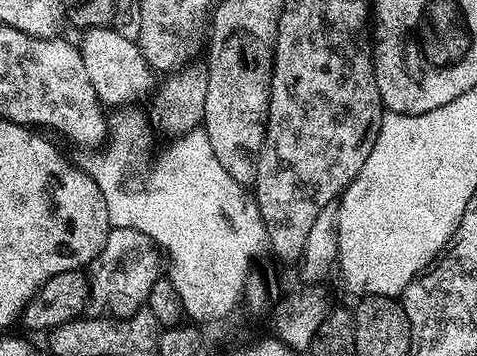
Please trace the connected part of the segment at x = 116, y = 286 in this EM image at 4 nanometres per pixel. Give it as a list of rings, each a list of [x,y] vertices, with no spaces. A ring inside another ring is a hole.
[[[112,228],[101,252],[97,252],[89,267],[91,302],[107,306],[114,298],[146,299],[149,288],[157,284],[164,270],[161,251],[152,238],[145,236],[145,232],[137,232],[137,228]]]

